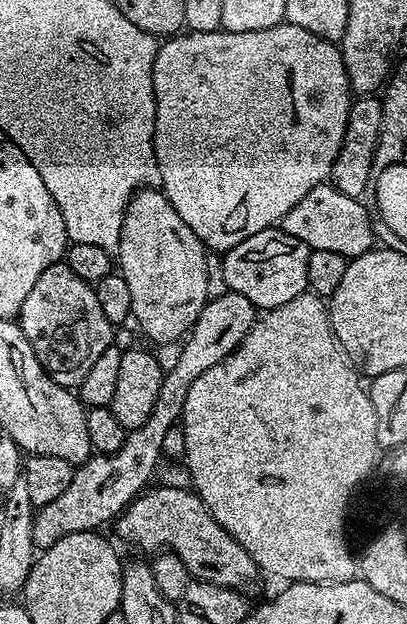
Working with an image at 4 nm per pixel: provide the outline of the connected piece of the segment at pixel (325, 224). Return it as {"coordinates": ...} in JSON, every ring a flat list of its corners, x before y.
{"coordinates":[[329,182,315,186,315,190,308,192,305,197,299,198,299,202,295,202,295,206,291,206,291,210,287,210,287,214,279,226,287,234,291,234,291,238,299,238,299,242,303,242,310,250,335,250,335,254,346,258,370,252,375,246,373,218,369,214,368,207,361,200,351,198,347,194,339,194,339,190,335,190,332,183]]}

